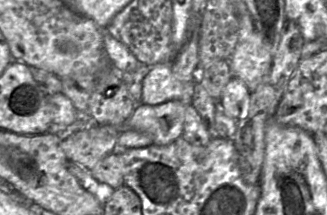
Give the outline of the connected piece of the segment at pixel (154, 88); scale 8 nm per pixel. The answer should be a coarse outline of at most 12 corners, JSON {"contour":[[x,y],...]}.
{"contour":[[172,63],[143,79],[141,104],[191,103],[195,82],[181,82]]}

